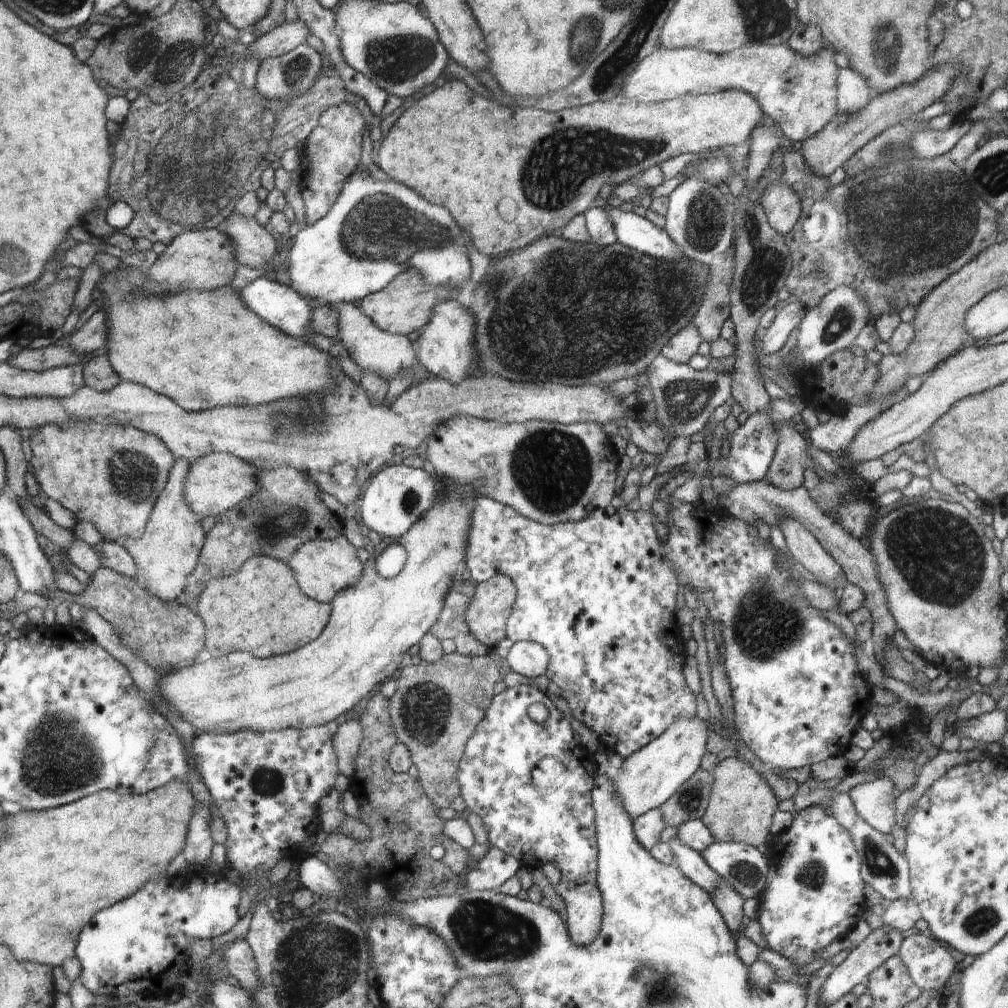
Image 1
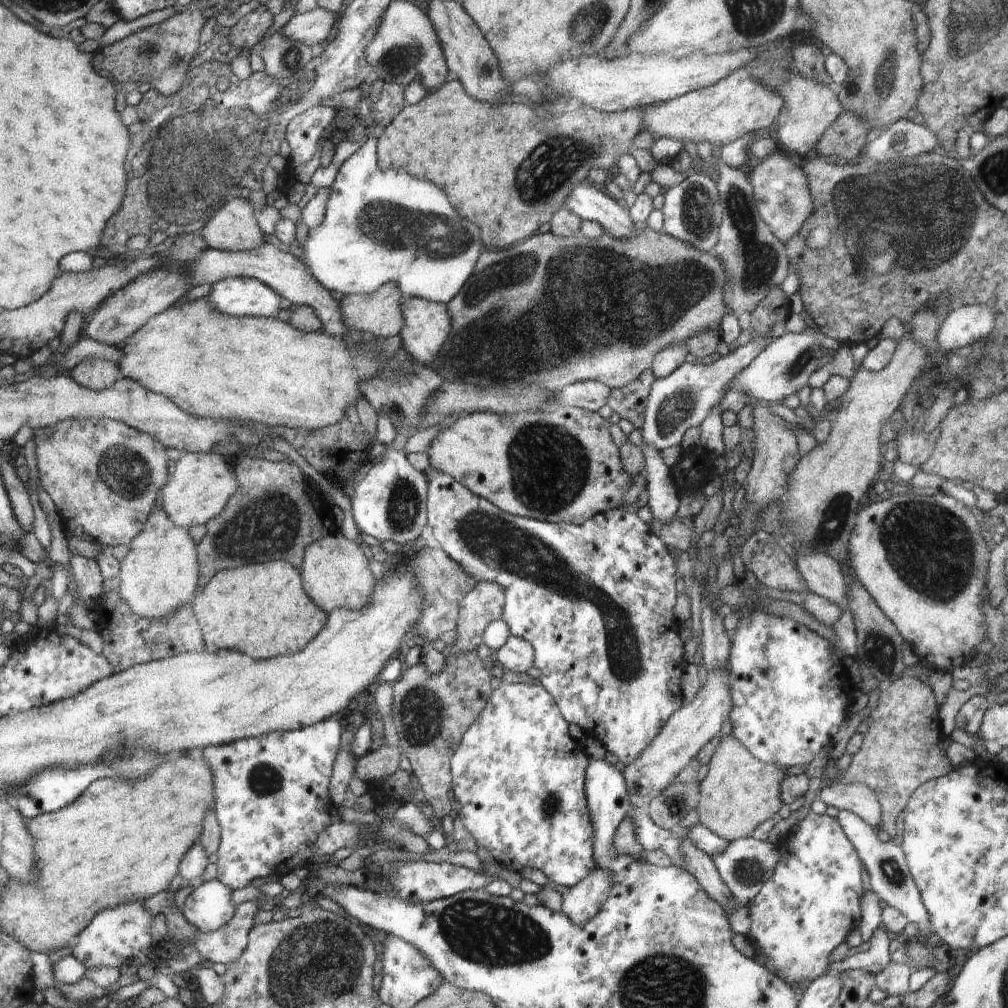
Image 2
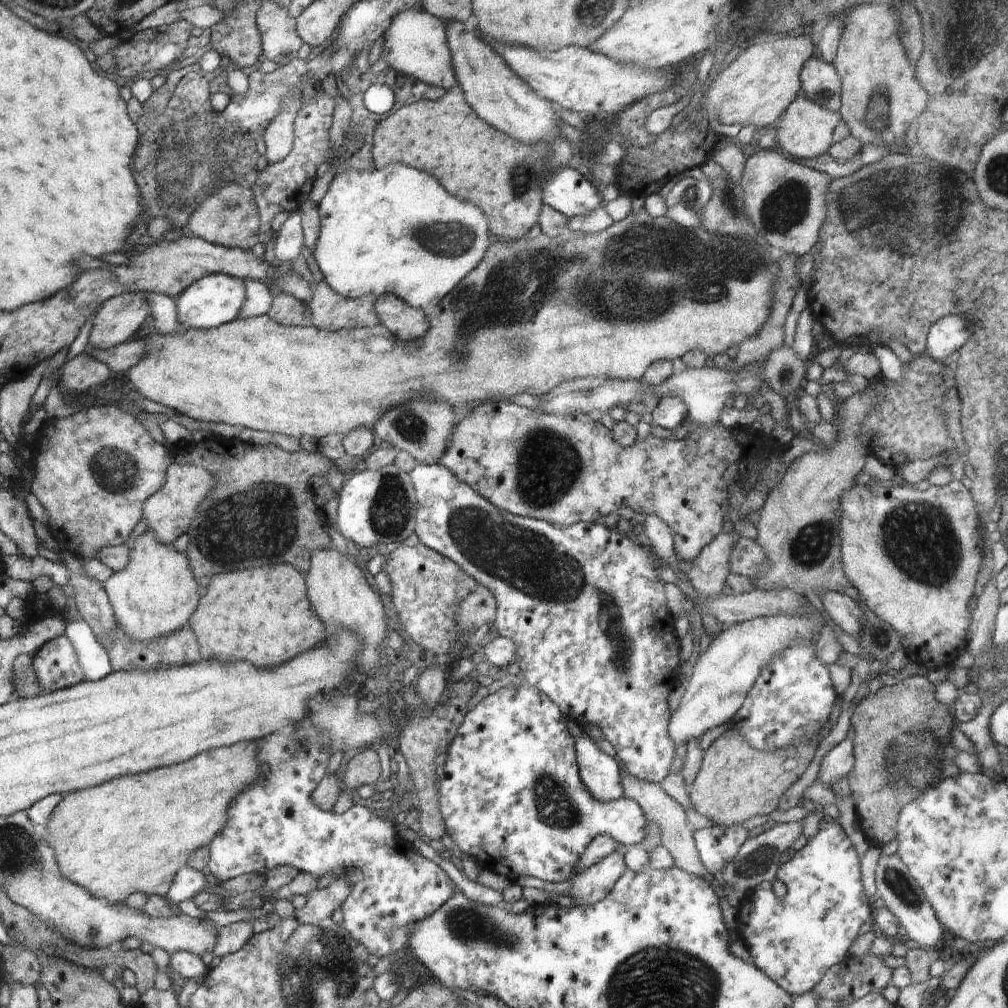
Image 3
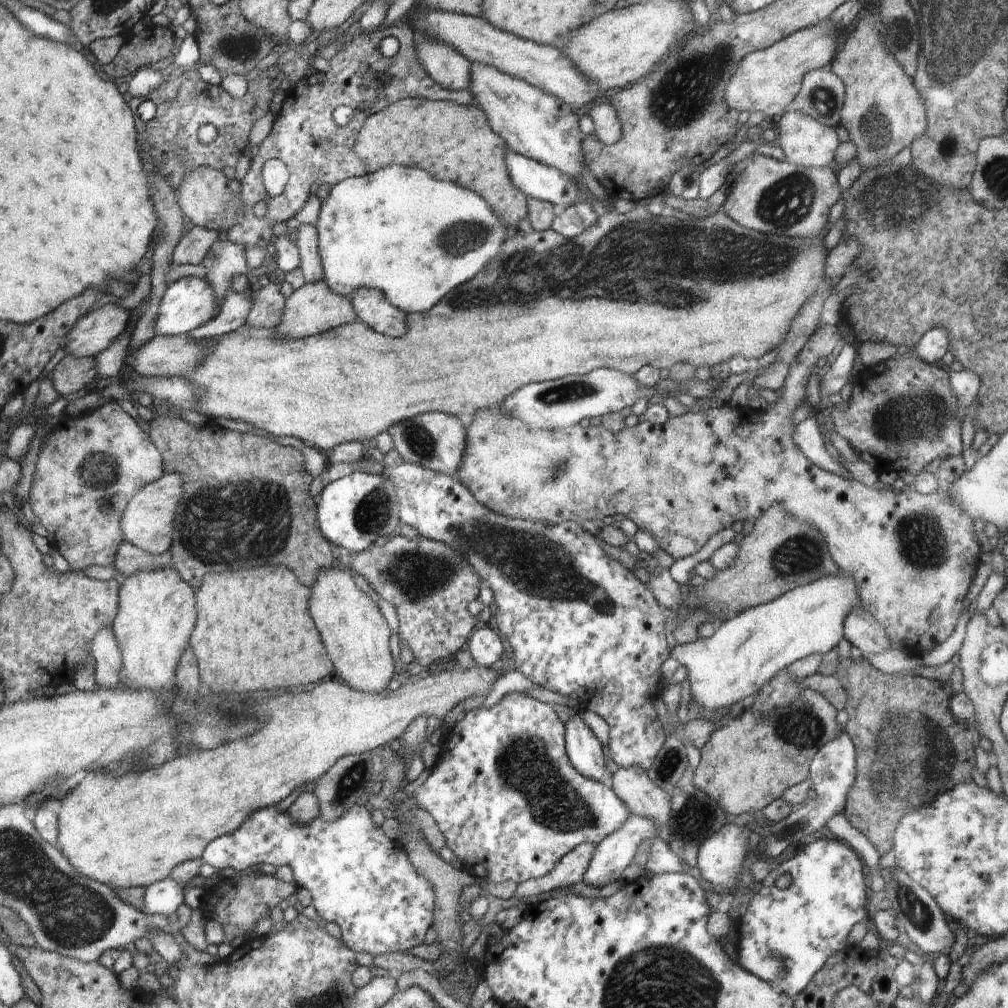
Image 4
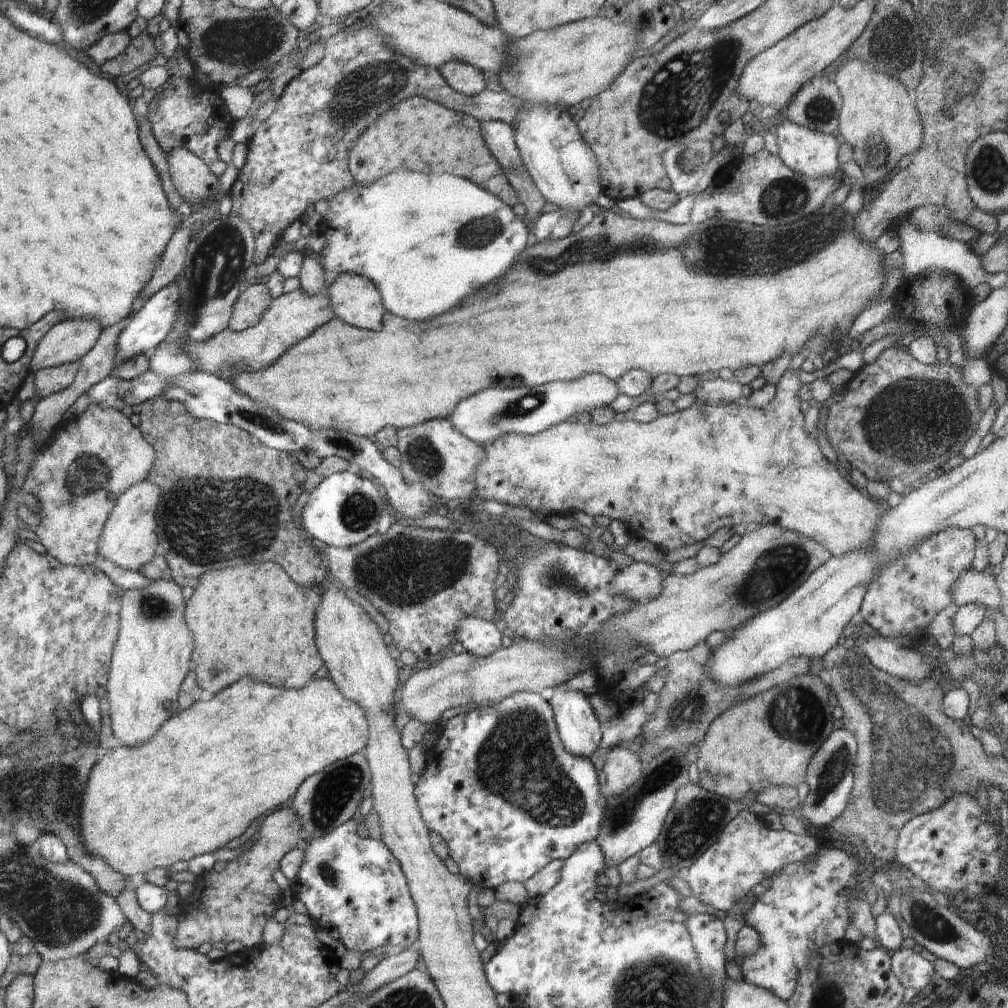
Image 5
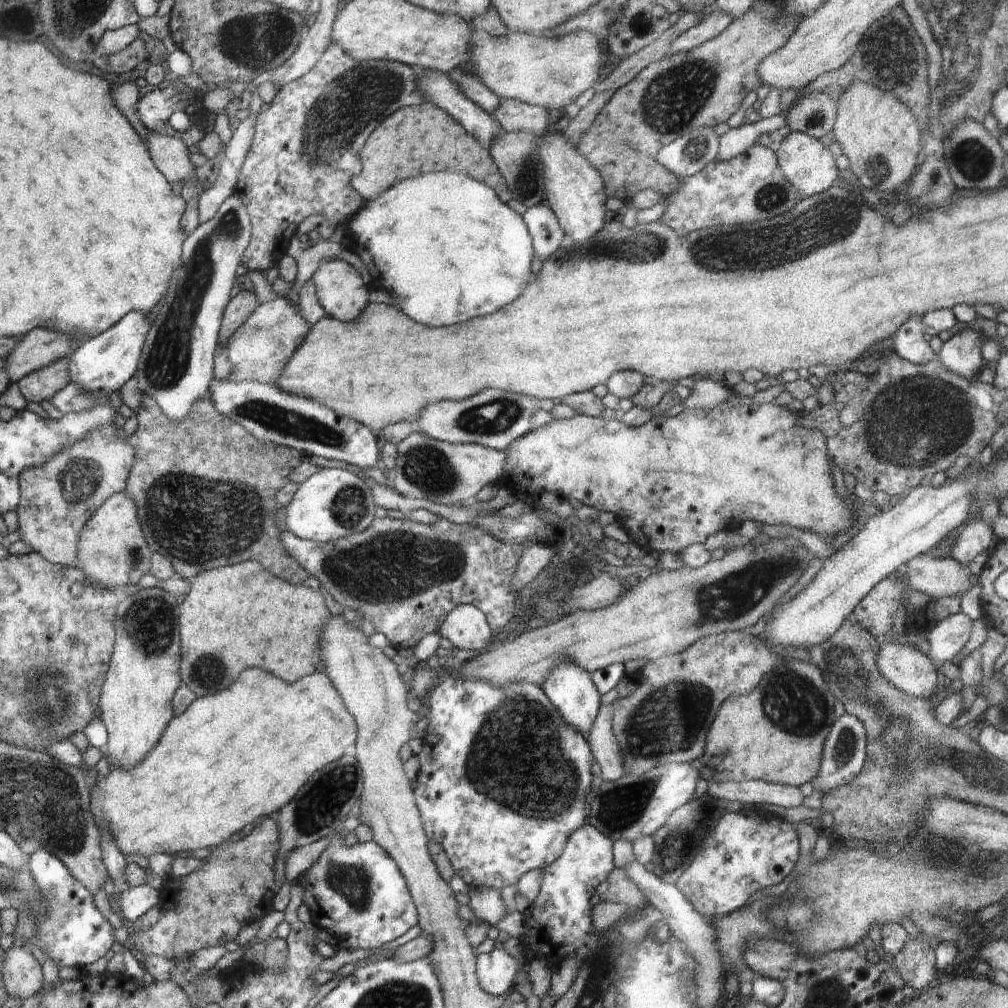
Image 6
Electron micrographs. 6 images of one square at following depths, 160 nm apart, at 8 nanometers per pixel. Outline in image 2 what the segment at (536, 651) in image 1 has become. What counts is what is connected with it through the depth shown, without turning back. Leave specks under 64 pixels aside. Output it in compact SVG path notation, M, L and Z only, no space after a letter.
M510 636L494 654L504 668L516 673L525 673L534 663L533 646L525 639L516 636Z

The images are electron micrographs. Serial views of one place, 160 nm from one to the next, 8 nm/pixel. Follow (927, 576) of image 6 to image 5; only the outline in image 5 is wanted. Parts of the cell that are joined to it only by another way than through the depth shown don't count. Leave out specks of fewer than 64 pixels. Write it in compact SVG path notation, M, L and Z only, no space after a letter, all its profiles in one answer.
M969 569L960 574L958 580L950 588L953 602L957 607L969 603L983 605L985 608L1000 609L1000 592L996 588L995 579L988 572L976 572Z

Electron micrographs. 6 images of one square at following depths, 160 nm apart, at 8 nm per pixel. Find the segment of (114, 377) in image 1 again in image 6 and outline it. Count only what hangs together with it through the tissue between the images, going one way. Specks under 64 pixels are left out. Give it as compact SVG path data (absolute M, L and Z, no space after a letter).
M68 358L54 361L44 369L38 369L17 382L19 390L27 402L44 402L50 400L70 381Z

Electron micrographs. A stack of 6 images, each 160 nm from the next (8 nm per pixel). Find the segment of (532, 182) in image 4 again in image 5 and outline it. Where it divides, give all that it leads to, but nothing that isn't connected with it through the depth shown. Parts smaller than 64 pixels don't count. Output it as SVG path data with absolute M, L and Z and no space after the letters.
M480 120L478 124L480 124L486 146L503 168L516 170L516 168L523 167L515 144L513 126L494 120Z

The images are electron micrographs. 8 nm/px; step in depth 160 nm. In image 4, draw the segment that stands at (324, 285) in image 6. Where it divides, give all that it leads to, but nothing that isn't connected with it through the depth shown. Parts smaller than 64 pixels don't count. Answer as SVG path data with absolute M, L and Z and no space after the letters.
M358 288L349 299L358 321L374 326L374 330L382 330L382 334L406 334L406 313L392 306L380 290Z

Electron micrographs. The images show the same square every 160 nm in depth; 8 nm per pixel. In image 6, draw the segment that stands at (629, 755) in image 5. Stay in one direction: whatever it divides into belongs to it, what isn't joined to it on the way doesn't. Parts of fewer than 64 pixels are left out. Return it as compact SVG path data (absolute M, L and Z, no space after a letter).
M614 702L602 704L593 730L585 738L593 749L594 758L600 764L602 778L606 781L618 780L626 774L621 748L613 733L614 711Z

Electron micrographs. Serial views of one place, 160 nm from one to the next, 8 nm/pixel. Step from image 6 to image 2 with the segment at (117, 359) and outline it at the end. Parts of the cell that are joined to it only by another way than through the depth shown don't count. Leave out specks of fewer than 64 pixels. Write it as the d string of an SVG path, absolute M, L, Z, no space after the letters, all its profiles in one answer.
M224 278L216 282L203 298L226 316L277 318L281 295L254 278Z

